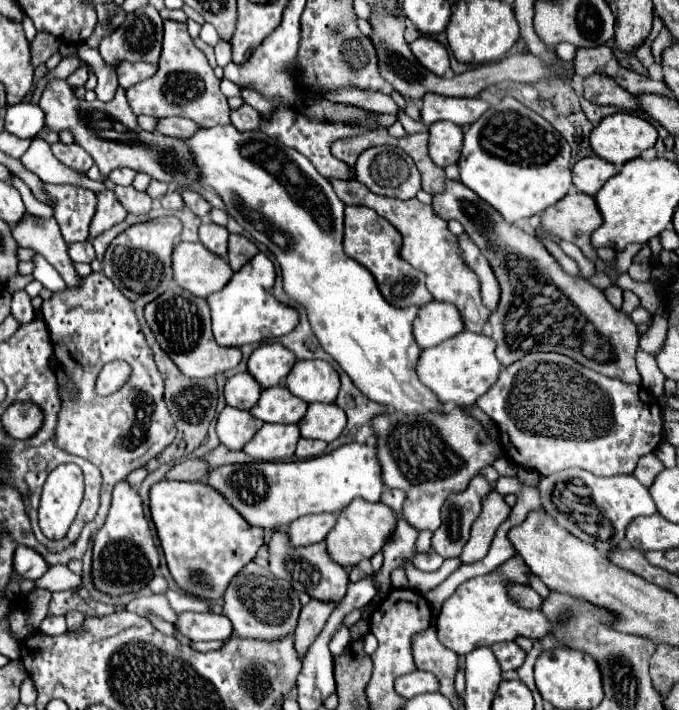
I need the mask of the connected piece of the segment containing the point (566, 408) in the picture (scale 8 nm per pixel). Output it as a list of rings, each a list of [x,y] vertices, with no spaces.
[[[531,352],[525,358],[503,368],[495,386],[477,400],[477,406],[497,422],[499,442],[509,460],[543,476],[555,474],[565,468],[581,468],[595,476],[631,474],[639,458],[653,452],[663,440],[661,408],[645,388],[601,376],[599,372],[581,366],[569,356],[555,352]]]

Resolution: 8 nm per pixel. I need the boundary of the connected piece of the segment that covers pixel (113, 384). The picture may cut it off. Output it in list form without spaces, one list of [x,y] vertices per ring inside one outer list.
[[[121,360],[107,364],[97,378],[97,388],[95,388],[97,394],[107,396],[107,394],[115,392],[119,386],[125,384],[125,380],[129,378],[129,372],[131,372],[131,368]]]

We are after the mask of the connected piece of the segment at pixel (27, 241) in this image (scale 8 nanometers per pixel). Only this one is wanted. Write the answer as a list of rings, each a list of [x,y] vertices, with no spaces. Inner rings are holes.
[[[25,214],[21,224],[15,224],[13,236],[19,242],[19,246],[33,248],[43,258],[47,258],[47,262],[61,274],[67,286],[79,284],[79,276],[71,266],[67,244],[63,242],[63,236],[59,232],[59,224],[55,218],[41,218],[41,216]],[[35,220],[39,220],[39,224],[35,224]]]

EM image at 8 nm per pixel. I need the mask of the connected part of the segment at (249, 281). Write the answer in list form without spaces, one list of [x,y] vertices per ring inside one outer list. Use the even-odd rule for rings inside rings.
[[[263,254],[265,262],[259,258],[253,264],[245,264],[239,272],[233,274],[231,282],[227,282],[227,286],[215,294],[211,294],[207,298],[207,304],[211,308],[211,320],[213,320],[213,334],[219,346],[227,346],[227,348],[239,348],[243,344],[253,344],[253,342],[265,342],[265,340],[275,340],[279,336],[285,336],[287,332],[291,332],[297,322],[299,316],[293,308],[277,302],[271,296],[269,288],[263,288],[263,284],[259,284],[259,276],[271,284],[275,282],[275,266],[273,262]],[[255,270],[259,276],[255,276]],[[243,292],[243,298],[241,298]]]

